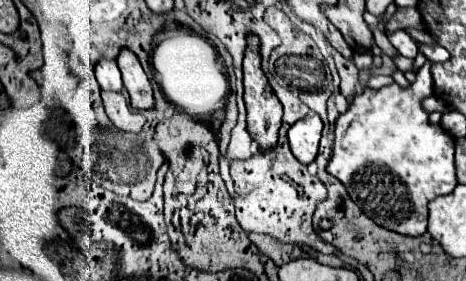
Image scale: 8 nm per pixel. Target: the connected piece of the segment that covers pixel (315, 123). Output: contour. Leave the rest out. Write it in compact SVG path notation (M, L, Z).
M309 114L309 116L297 120L289 128L289 134L287 134L289 146L291 146L291 152L295 154L295 158L301 164L311 164L315 160L321 130L323 130L323 122L317 114Z

